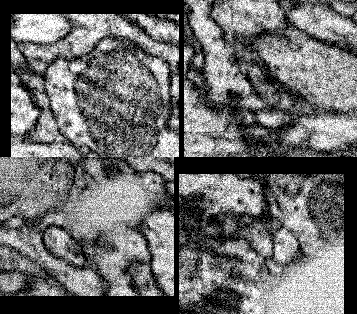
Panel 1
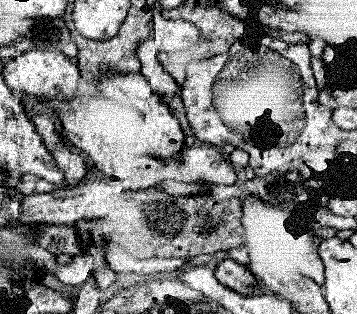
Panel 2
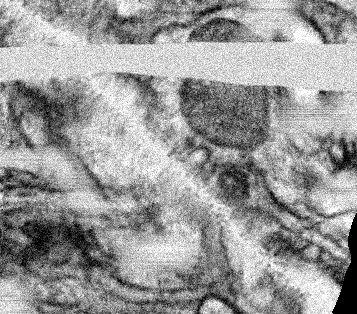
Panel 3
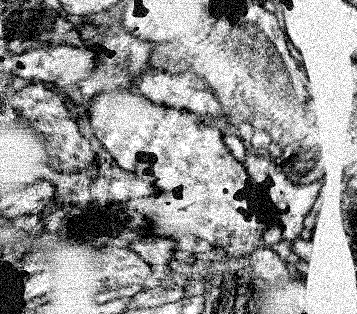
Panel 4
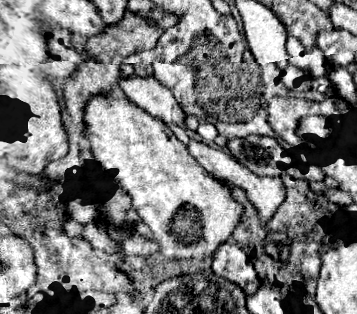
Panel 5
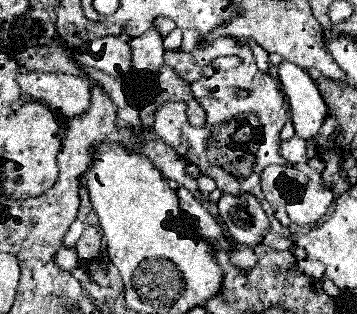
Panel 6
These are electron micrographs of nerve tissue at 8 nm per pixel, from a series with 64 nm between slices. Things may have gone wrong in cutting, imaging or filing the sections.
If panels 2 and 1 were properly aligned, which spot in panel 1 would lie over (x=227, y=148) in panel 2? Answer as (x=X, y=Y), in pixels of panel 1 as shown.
(x=81, y=149)

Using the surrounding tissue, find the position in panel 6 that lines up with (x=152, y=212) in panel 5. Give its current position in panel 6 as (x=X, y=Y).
(x=127, y=262)

